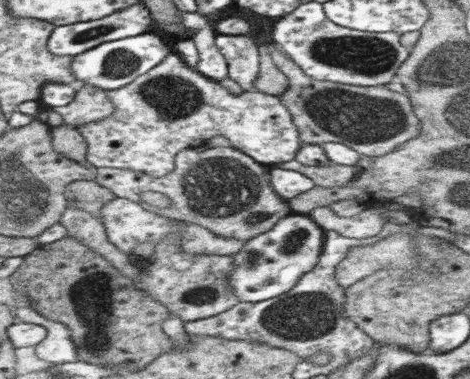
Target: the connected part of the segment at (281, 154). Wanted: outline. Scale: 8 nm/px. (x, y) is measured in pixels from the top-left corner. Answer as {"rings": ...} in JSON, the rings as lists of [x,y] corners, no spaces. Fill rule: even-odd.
{"rings":[[[169,54],[159,66],[151,68],[133,82],[108,91],[107,97],[113,103],[111,116],[78,127],[88,143],[87,161],[95,169],[101,167],[129,169],[163,177],[173,171],[176,154],[179,151],[196,148],[214,136],[225,136],[233,148],[248,153],[253,160],[266,167],[295,159],[303,146],[300,131],[292,119],[292,114],[279,96],[257,90],[231,94],[219,82],[213,82],[212,78],[205,78],[204,73],[189,68],[176,54]]]}

